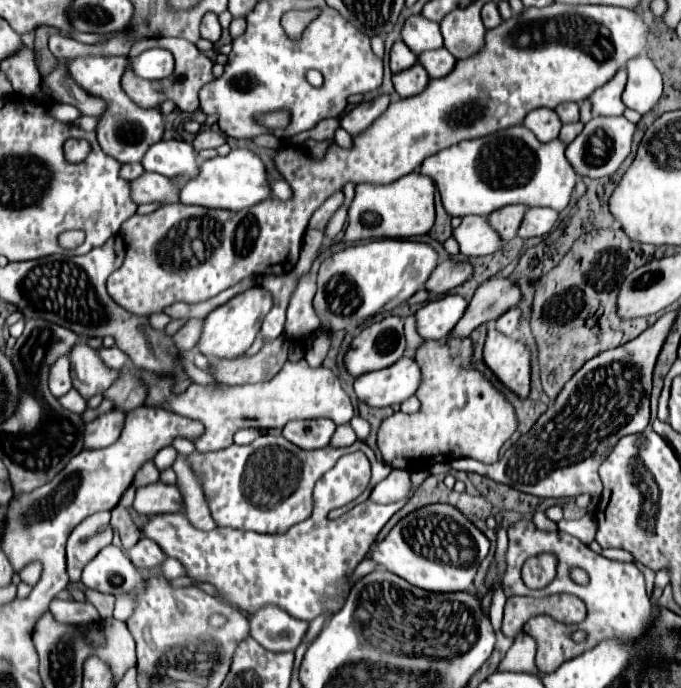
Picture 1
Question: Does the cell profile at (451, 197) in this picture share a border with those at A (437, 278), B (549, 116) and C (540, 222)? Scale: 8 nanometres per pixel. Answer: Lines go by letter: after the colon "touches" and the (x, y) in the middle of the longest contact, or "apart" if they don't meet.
A: apart
B: touches (535, 135)
C: touches (546, 207)

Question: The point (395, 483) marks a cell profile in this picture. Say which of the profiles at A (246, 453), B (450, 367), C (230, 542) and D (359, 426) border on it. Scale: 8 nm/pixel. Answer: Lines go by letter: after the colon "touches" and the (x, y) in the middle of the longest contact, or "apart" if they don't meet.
A: touches (379, 482)
B: touches (402, 469)
C: touches (385, 503)
D: apart

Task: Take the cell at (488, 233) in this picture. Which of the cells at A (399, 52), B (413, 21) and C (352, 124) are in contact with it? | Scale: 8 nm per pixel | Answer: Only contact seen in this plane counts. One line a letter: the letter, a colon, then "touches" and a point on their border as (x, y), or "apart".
A: apart
B: apart
C: apart

